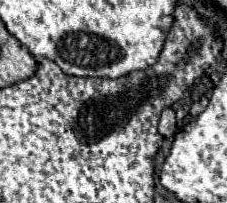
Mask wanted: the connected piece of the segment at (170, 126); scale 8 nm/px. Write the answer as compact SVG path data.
M166 108L160 116L160 124L158 124L158 132L168 138L168 136L174 136L176 132L176 116L174 116L174 110L172 108Z

